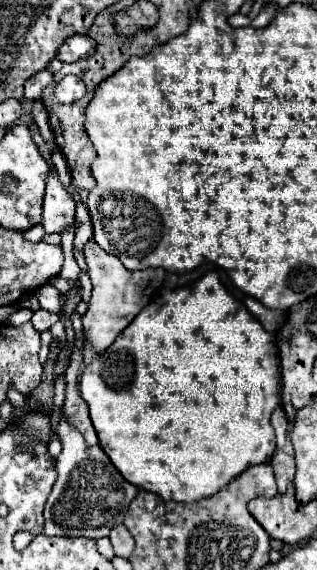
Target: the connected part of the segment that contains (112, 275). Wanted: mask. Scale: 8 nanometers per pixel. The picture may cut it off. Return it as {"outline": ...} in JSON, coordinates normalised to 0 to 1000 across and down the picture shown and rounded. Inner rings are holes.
{"outline":[[[284,421],[265,432],[271,463],[278,463],[278,484],[290,491],[290,519],[284,519],[284,540],[265,551],[265,579],[278,600],[297,607],[309,621],[322,621],[353,600],[372,593],[372,586],[429,558],[429,551],[473,530],[479,509],[505,505],[517,495],[517,474],[511,470],[467,470],[410,477],[372,460],[366,449],[328,442],[297,421]]]}

